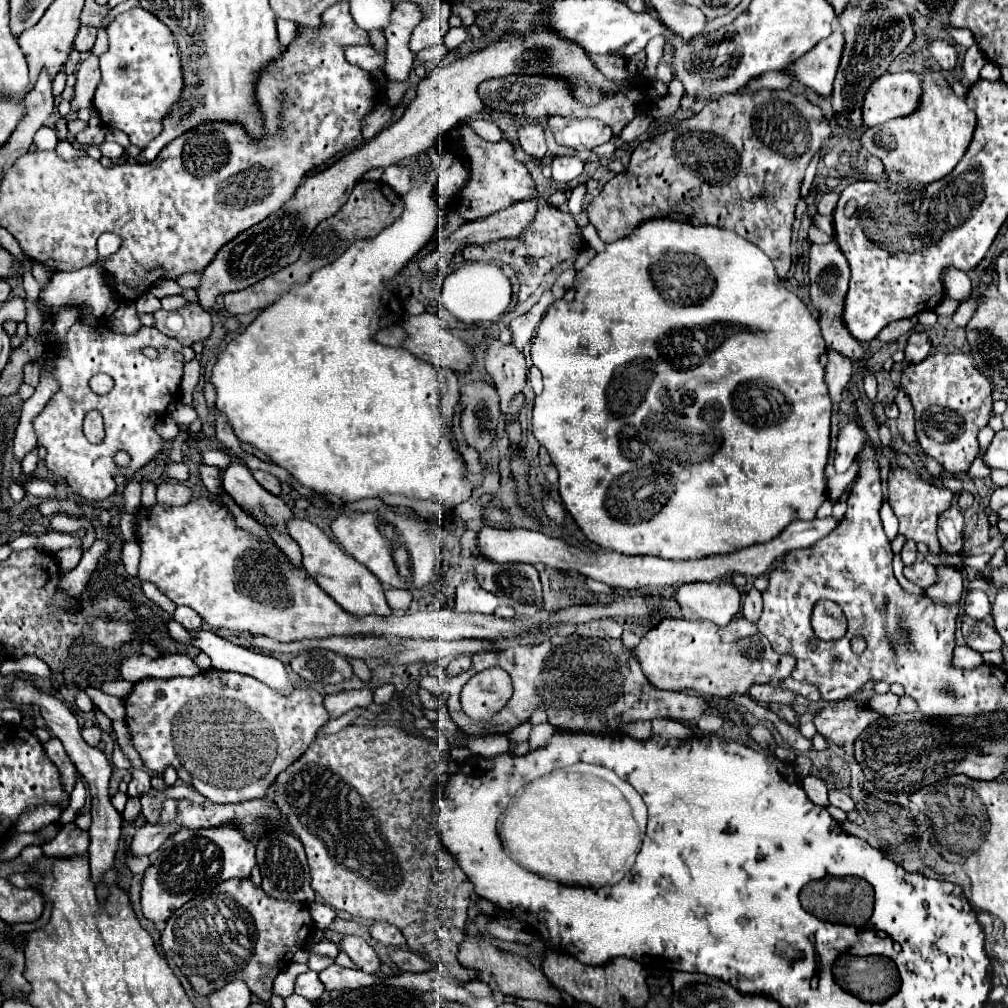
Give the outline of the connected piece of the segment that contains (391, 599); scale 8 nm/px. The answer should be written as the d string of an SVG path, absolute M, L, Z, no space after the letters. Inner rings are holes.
M388 589L386 601L392 609L408 609L408 605L412 601L412 591L408 591L408 589Z

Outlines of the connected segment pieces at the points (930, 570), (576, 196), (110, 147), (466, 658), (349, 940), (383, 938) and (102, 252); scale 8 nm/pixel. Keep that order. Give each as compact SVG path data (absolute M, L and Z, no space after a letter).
M924 559L916 561L914 565L904 567L904 575L906 575L912 583L916 583L918 587L922 587L922 589L928 589L930 585L934 585L934 583L938 581L936 567L930 565L930 563L924 561Z
M586 185L574 187L572 197L570 197L570 201L568 201L568 207L570 207L570 213L572 213L572 215L580 215L580 213L584 211L584 209L582 209L582 205L584 205L584 195L586 195Z
M104 141L104 143L100 145L100 149L102 149L102 155L104 155L104 157L110 157L110 159L120 159L120 157L124 155L124 149L122 149L118 143L108 143L108 141Z
M460 655L458 659L454 659L454 661L448 665L446 673L448 673L448 675L458 675L458 673L464 673L464 671L468 671L468 669L470 669L470 665L472 665L472 661L470 661L470 655Z
M346 935L346 937L342 937L340 949L352 959L356 969L360 969L364 973L378 973L380 971L382 963L380 963L376 951L364 939Z
M376 921L372 927L370 927L370 933L376 941L384 943L384 945L392 945L392 947L400 947L400 945L406 945L406 939L402 935L402 931L386 921Z
M104 233L97 240L97 251L100 259L106 258L115 253L120 247L120 237L116 233Z

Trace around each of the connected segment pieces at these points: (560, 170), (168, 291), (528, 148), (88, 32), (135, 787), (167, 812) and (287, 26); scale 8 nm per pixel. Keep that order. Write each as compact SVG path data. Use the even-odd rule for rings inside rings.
M554 157L552 161L552 179L554 181L572 181L582 173L584 163L578 157Z
M159 279L150 287L149 291L158 299L162 299L170 295L181 295L183 288L176 281Z
M516 119L516 123L523 129L518 135L518 141L523 151L532 155L534 159L542 159L547 151L542 127L538 123L532 123L529 119Z
M82 27L78 31L78 37L74 41L74 49L78 49L80 53L88 53L94 47L96 41L96 29L94 27Z
M132 769L132 781L128 783L128 797L142 797L150 791L150 775L144 769Z
M168 799L168 801L164 801L164 809L162 809L160 825L170 823L174 817L176 817L176 799Z
M278 19L278 39L284 47L288 47L296 39L296 33L298 33L298 27L292 21Z

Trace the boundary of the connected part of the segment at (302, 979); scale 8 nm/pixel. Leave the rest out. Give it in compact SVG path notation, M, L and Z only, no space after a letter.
M306 971L296 979L296 989L294 989L300 997L308 999L308 1001L316 1001L322 997L324 993L324 985L318 979L318 973L314 971Z

